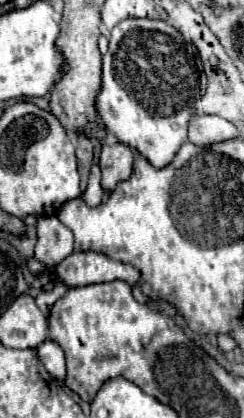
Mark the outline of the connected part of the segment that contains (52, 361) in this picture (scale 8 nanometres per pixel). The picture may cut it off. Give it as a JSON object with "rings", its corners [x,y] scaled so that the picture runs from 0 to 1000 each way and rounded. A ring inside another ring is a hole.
{"rings":[[[189,809],[180,818],[156,823],[148,833],[180,880],[238,909],[262,909],[270,900],[270,871],[262,871],[262,837],[246,833],[246,823],[230,823],[213,809]]]}

